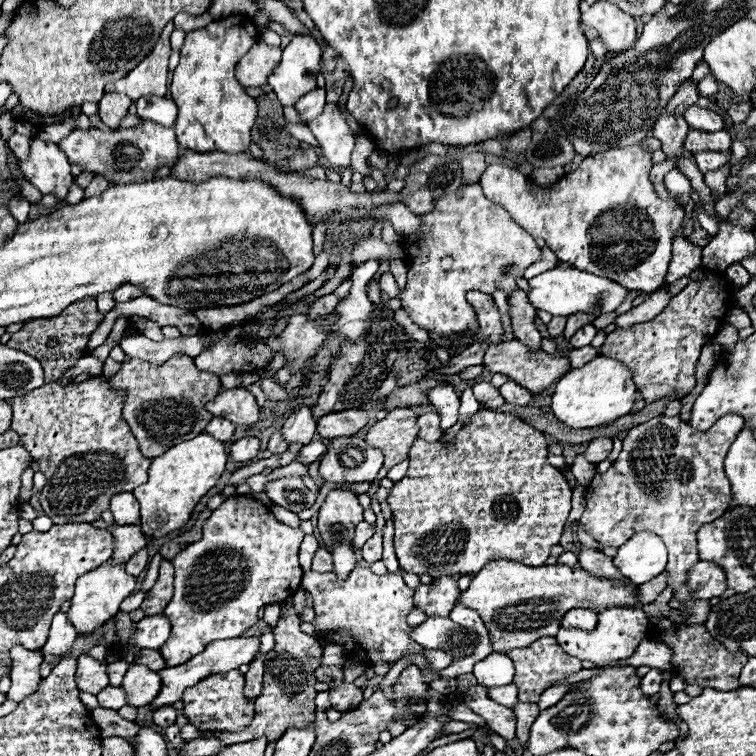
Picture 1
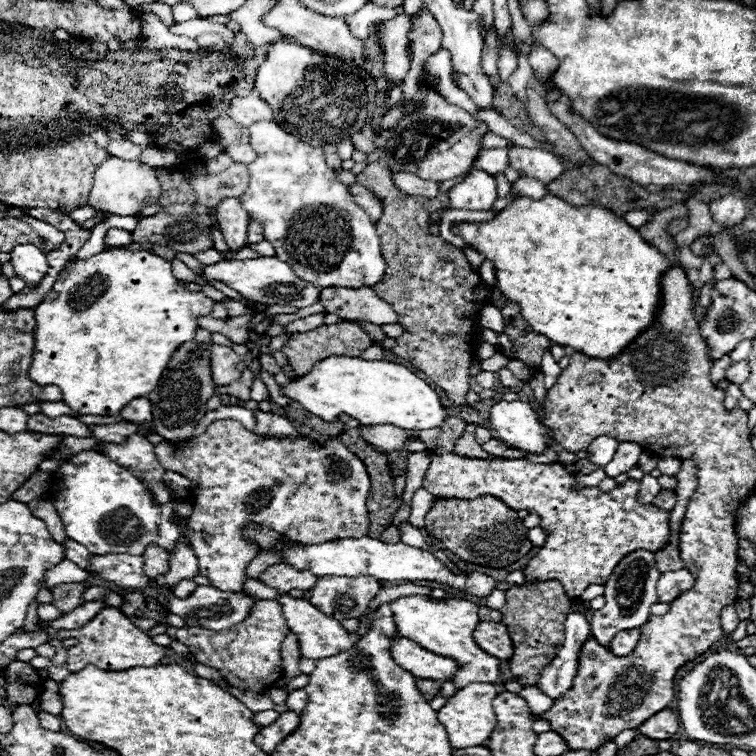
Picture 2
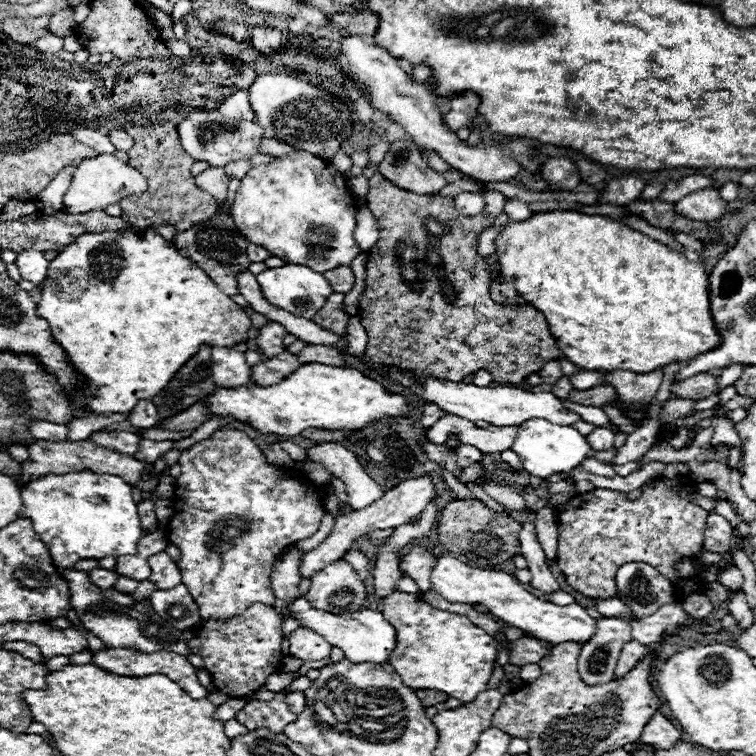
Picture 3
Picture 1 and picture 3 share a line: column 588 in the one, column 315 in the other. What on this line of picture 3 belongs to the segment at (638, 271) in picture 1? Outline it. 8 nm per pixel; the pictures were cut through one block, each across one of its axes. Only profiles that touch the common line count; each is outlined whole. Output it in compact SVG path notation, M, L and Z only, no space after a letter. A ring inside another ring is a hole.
M304 150L250 168L236 192L232 218L244 238L266 248L272 256L322 274L336 266L350 266L362 252L354 240L356 202L348 192L344 174Z

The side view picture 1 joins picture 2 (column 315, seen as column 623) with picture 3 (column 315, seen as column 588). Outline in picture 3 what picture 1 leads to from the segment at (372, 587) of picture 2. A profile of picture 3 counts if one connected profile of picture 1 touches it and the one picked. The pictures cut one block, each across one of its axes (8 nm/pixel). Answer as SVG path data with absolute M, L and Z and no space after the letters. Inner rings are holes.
M336 560L332 564L328 564L324 570L316 572L316 576L312 576L310 580L312 580L312 586L310 586L306 598L314 608L328 610L330 614L350 614L350 612L358 612L364 608L368 588L364 584L364 580L352 570L352 566L346 560Z

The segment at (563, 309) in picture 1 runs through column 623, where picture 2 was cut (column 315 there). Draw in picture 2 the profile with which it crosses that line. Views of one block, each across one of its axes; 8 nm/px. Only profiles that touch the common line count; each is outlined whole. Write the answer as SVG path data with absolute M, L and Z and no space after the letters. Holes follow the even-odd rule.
M260 256L256 260L222 260L216 264L206 266L204 270L206 280L220 280L228 284L238 294L256 300L260 304L280 304L280 306L294 306L306 308L320 300L320 288L304 282L296 272L276 256Z

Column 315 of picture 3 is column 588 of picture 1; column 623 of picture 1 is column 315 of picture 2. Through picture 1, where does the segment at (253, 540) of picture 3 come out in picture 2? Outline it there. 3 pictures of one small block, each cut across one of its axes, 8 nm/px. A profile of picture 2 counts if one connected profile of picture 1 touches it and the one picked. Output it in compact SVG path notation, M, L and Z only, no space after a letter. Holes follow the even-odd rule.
M216 420L202 436L186 442L166 440L160 446L154 446L154 454L166 470L174 470L192 482L194 510L184 534L188 534L188 542L192 542L194 554L198 556L200 576L206 576L216 590L246 594L246 566L262 550L256 542L244 538L242 530L248 524L270 528L278 534L286 534L290 540L306 544L328 542L334 538L360 538L368 534L370 522L366 498L370 492L370 478L366 466L338 438L314 448L306 436L294 442L276 438L266 440L248 432L238 420Z

